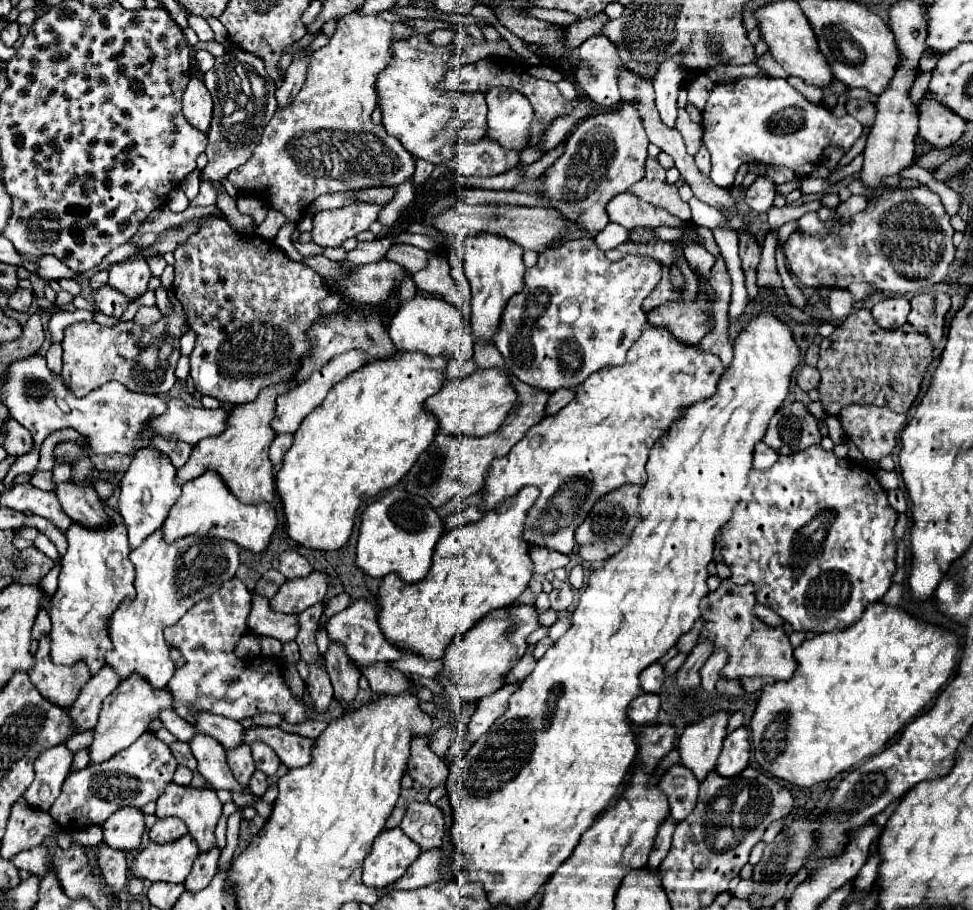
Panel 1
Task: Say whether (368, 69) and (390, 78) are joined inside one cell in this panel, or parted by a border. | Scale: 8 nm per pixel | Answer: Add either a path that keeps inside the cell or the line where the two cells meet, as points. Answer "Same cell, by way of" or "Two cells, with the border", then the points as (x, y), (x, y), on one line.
Two cells, with the border (378, 105), (377, 79), (379, 79), (380, 72), (383, 72), (391, 64), (393, 58), (393, 41)

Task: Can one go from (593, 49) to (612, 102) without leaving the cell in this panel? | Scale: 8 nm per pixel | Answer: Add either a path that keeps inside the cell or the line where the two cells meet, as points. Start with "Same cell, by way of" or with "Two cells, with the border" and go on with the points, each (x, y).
Same cell, by way of (613, 100)

